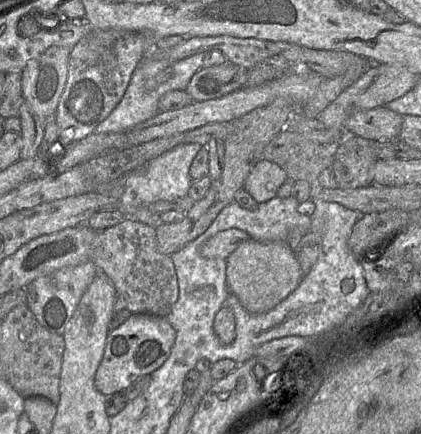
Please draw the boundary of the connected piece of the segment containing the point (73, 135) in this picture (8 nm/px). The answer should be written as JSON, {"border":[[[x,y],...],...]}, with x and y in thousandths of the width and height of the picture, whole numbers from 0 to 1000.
{"border":[[[285,69],[223,71],[200,83],[166,113],[162,180],[133,258],[140,325],[154,334],[152,353],[162,334],[223,306],[233,286],[252,274],[285,235],[318,159],[342,129],[342,90],[344,85],[328,74]]]}

